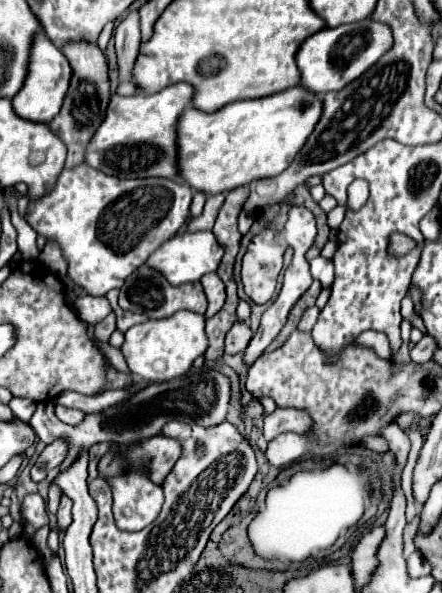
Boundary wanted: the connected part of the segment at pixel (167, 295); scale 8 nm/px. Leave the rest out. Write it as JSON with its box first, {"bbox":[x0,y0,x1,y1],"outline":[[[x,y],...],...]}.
{"bbox":[119,265,207,319],"outline":[[[141,265],[125,279],[125,285],[121,287],[121,295],[119,295],[119,307],[133,311],[133,313],[141,313],[149,319],[165,319],[181,309],[205,313],[207,297],[203,293],[203,287],[199,281],[183,283],[183,285],[169,285],[169,281],[157,269],[153,269],[149,265]]]}

